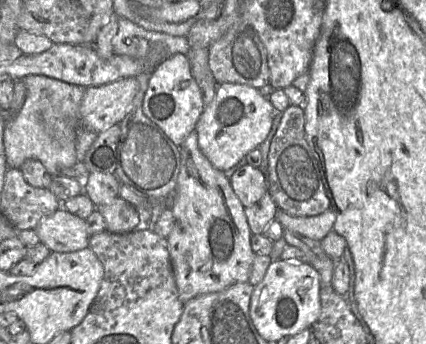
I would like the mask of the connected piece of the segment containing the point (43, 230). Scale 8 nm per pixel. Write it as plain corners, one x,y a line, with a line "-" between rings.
63,207
45,217
35,231
40,242
51,252
69,253
89,247
91,235
86,220

